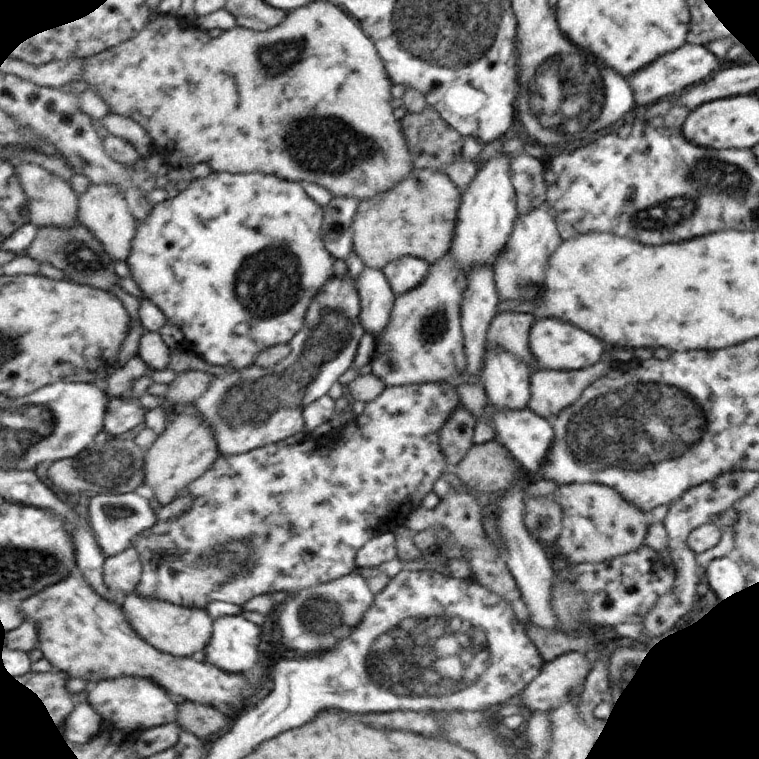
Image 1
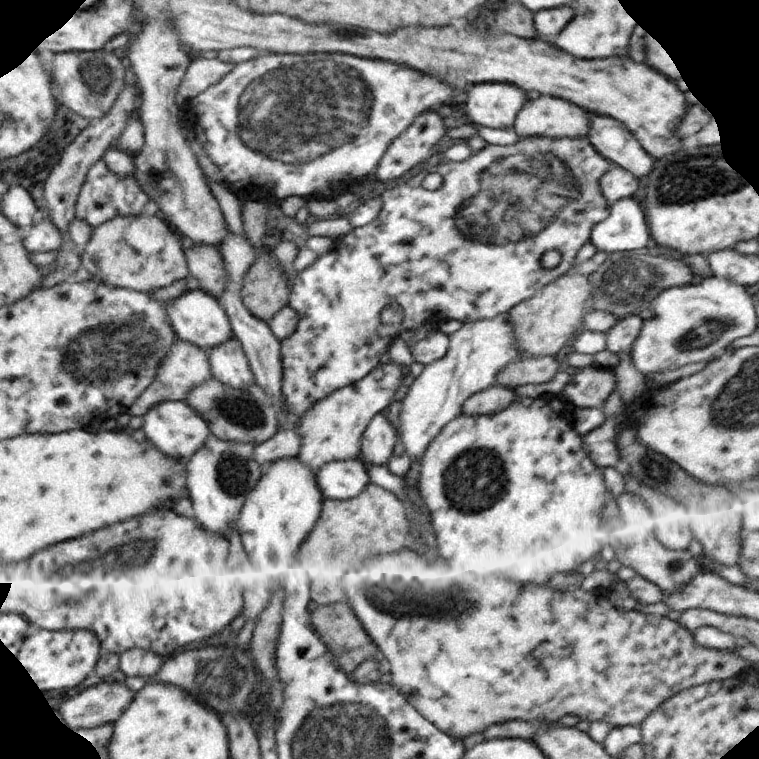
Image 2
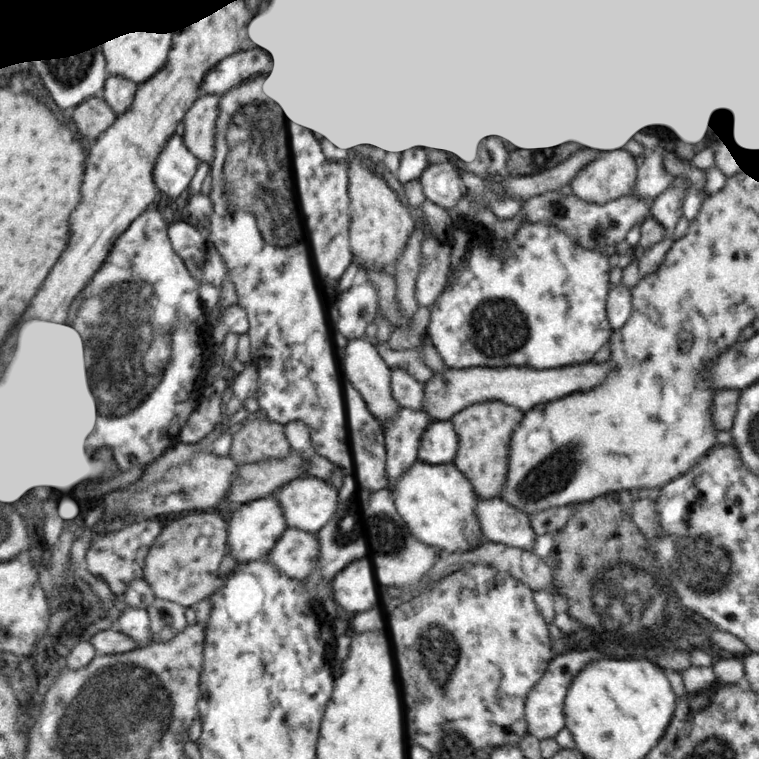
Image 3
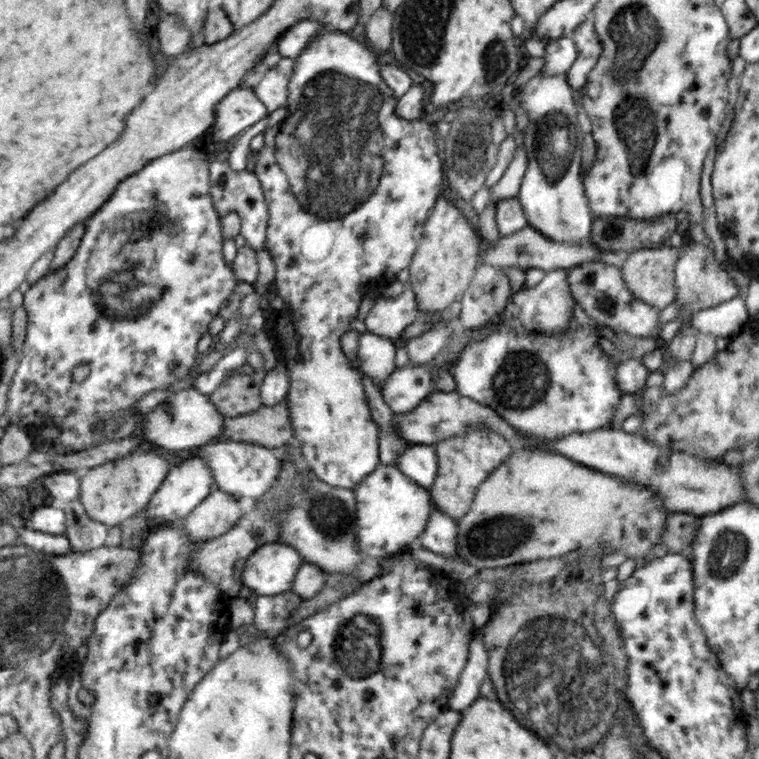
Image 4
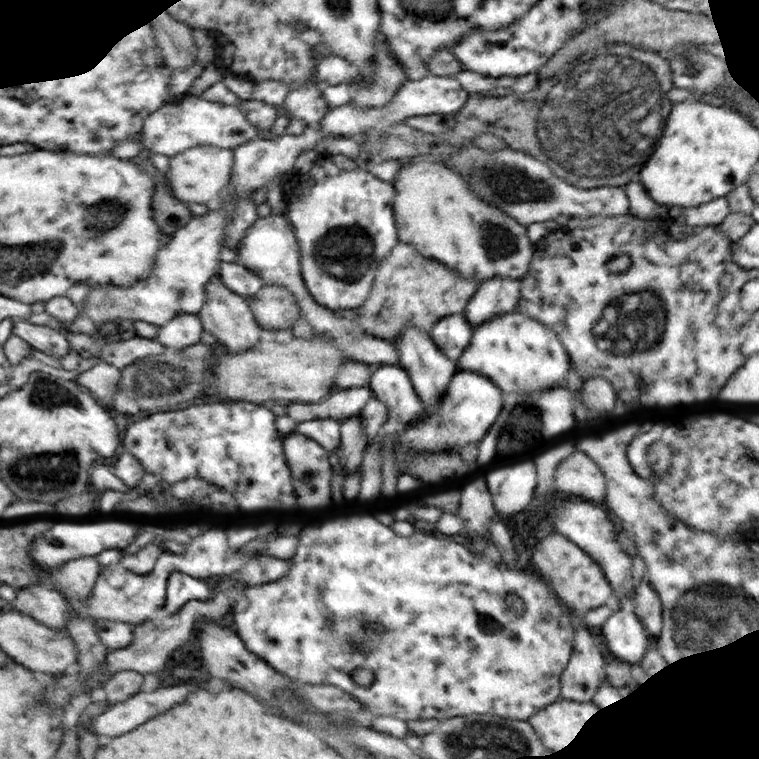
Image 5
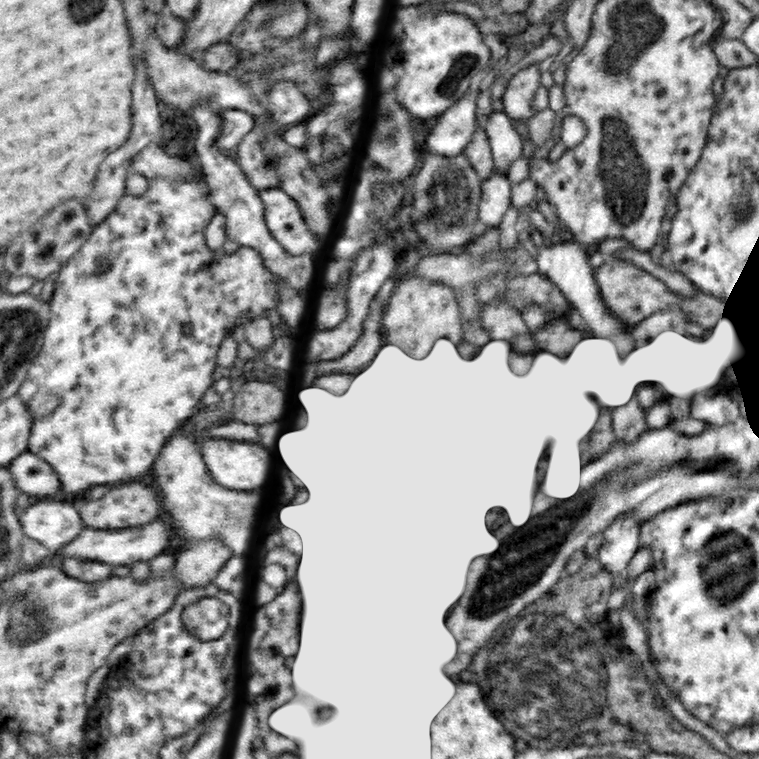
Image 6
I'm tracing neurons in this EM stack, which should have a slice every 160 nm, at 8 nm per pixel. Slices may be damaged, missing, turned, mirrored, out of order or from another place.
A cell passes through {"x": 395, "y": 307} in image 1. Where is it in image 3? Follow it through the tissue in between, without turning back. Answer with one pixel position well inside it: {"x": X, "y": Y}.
{"x": 364, "y": 366}

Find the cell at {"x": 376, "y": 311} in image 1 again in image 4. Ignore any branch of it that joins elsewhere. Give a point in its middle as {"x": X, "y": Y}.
{"x": 410, "y": 386}

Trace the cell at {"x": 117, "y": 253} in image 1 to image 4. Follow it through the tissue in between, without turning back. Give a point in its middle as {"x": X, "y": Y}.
{"x": 649, "y": 274}

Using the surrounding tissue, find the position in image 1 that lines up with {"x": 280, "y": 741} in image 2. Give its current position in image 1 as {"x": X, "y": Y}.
{"x": 508, "y": 23}

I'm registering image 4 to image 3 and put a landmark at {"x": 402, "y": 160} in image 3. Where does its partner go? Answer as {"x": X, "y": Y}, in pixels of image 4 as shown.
{"x": 490, "y": 183}

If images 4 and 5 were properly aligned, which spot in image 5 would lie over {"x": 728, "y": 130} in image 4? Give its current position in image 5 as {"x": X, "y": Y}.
{"x": 28, "y": 142}

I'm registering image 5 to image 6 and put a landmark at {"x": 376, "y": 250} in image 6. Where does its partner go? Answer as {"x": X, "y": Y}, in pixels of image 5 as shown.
{"x": 260, "y": 430}

